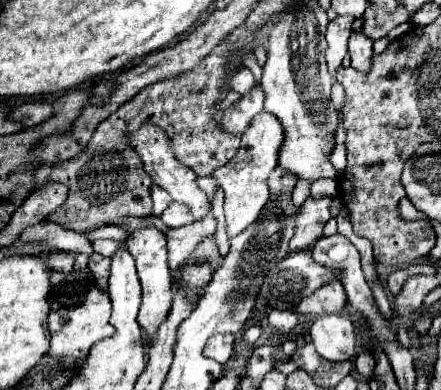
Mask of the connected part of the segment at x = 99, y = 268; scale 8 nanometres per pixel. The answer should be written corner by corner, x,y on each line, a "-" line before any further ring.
93,253
91,255
91,261
89,261
89,269
95,277
95,283
99,285
99,289
107,291
107,275
109,275
109,267
111,267
111,257
103,257
99,253

